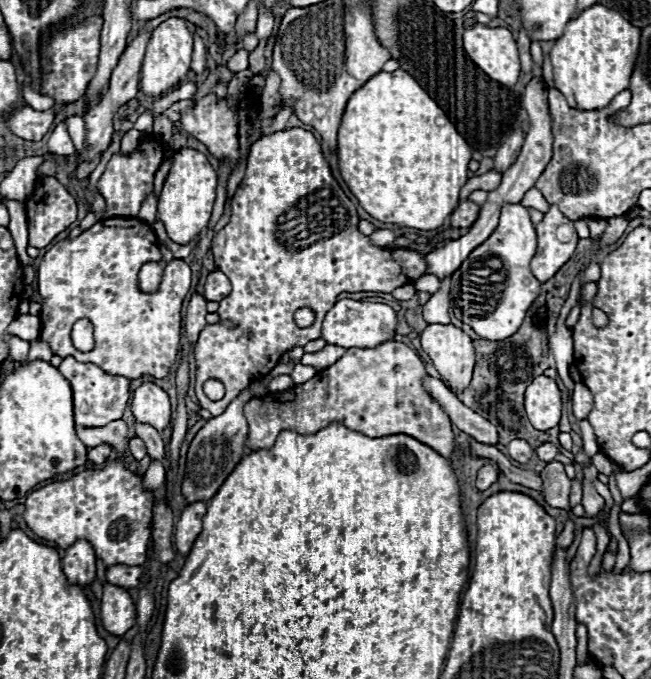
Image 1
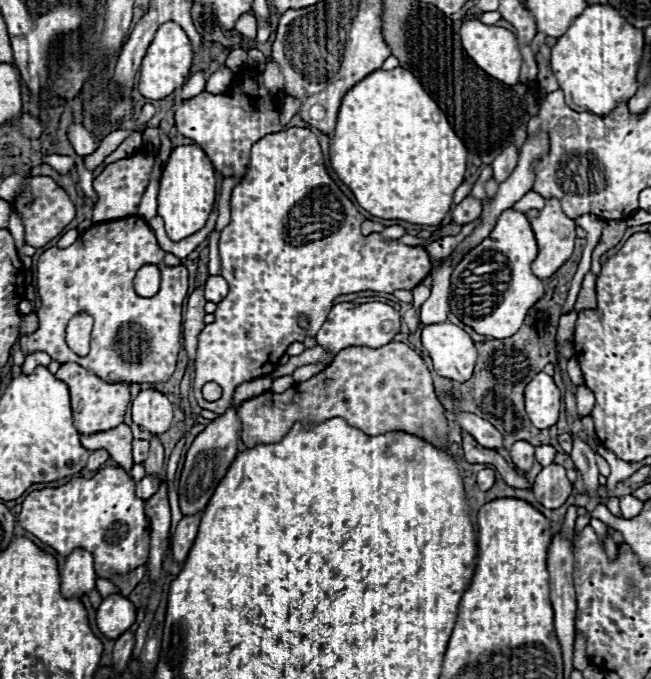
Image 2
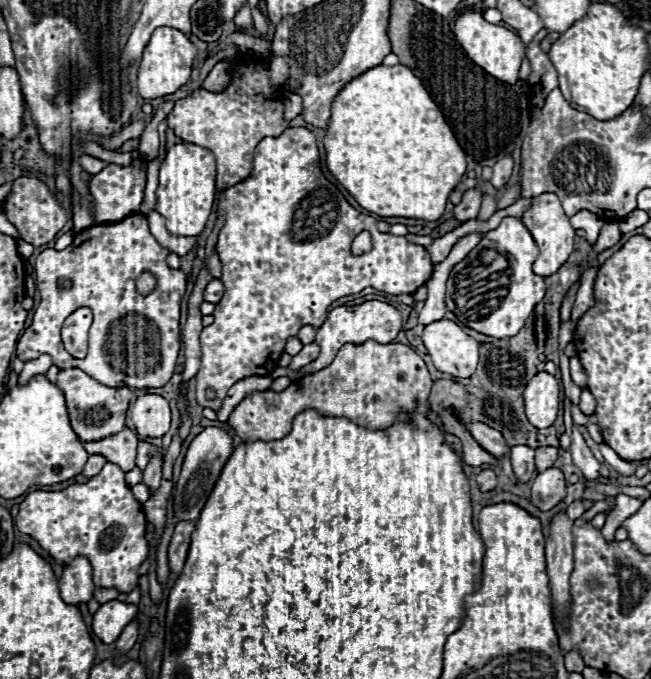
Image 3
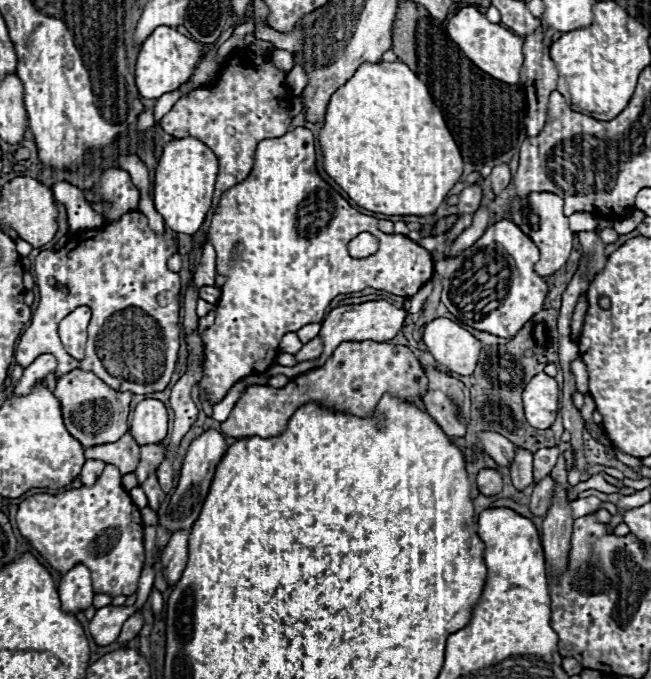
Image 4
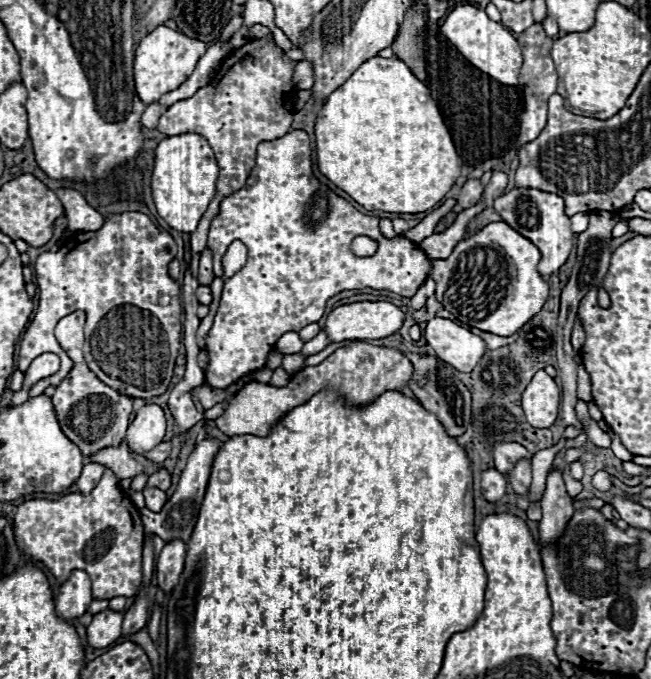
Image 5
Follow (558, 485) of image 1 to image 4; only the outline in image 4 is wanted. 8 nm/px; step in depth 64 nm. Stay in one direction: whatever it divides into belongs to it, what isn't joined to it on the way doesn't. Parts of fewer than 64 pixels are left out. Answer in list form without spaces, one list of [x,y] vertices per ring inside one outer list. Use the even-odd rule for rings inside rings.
[[[546,476],[544,480],[540,480],[538,484],[534,484],[534,492],[532,492],[532,502],[530,502],[530,512],[534,516],[544,516],[552,498],[552,488],[554,488],[554,480],[552,476]]]

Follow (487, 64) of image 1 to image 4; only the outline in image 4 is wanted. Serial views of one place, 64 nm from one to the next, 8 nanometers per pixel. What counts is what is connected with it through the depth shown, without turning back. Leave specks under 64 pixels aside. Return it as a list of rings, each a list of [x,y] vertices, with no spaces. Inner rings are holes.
[[[472,6],[460,8],[448,22],[446,26],[448,36],[460,46],[460,50],[486,74],[490,74],[496,80],[502,80],[506,84],[516,84],[518,82],[518,74],[524,62],[522,56],[522,38],[512,34],[508,28],[500,26],[500,24],[492,24],[486,20],[486,16],[482,12],[478,12]]]

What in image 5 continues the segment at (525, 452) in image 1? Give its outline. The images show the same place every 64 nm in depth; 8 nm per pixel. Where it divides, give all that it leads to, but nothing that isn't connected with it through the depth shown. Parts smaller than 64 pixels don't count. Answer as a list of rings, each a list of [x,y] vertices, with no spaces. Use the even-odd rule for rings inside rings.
[[[528,460],[518,462],[518,464],[514,466],[514,470],[510,472],[510,486],[514,488],[514,492],[516,492],[518,496],[528,494],[530,480],[532,480],[532,474],[530,474],[530,462],[528,462]]]

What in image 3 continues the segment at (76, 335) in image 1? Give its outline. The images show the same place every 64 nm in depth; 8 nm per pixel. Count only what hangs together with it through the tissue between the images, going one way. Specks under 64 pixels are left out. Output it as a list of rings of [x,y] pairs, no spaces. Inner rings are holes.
[[[78,308],[64,322],[66,322],[62,326],[64,348],[76,358],[84,358],[86,348],[88,348],[86,346],[88,344],[88,328],[90,328],[88,324],[92,322],[92,312],[88,308]]]

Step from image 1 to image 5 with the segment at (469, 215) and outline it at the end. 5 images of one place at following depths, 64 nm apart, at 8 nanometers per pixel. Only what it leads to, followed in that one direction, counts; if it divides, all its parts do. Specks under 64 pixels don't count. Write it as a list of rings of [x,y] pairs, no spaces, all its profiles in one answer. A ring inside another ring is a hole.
[[[470,178],[470,180],[462,186],[462,190],[460,190],[458,204],[460,204],[462,208],[470,208],[470,206],[474,206],[474,204],[480,200],[482,190],[484,190],[482,182],[476,180],[476,178]]]

